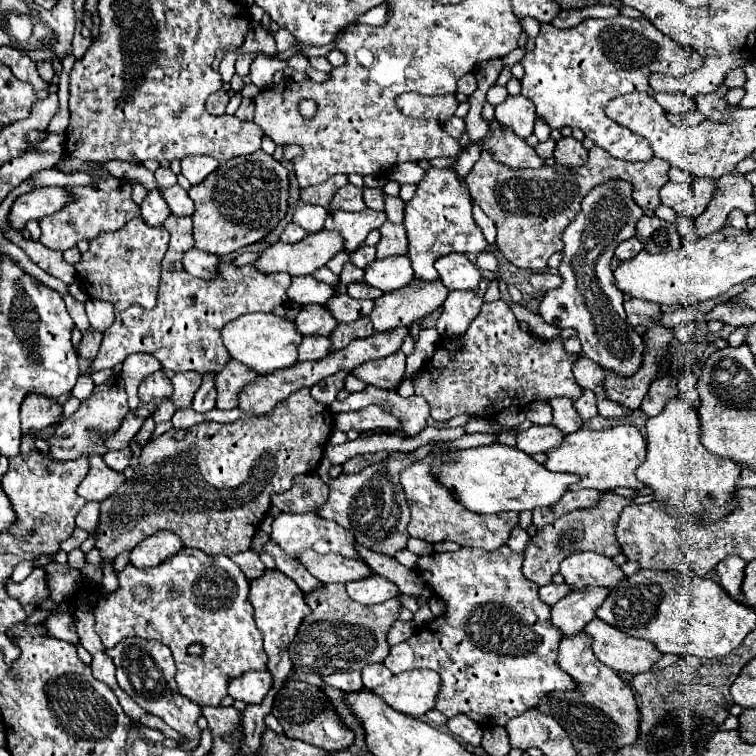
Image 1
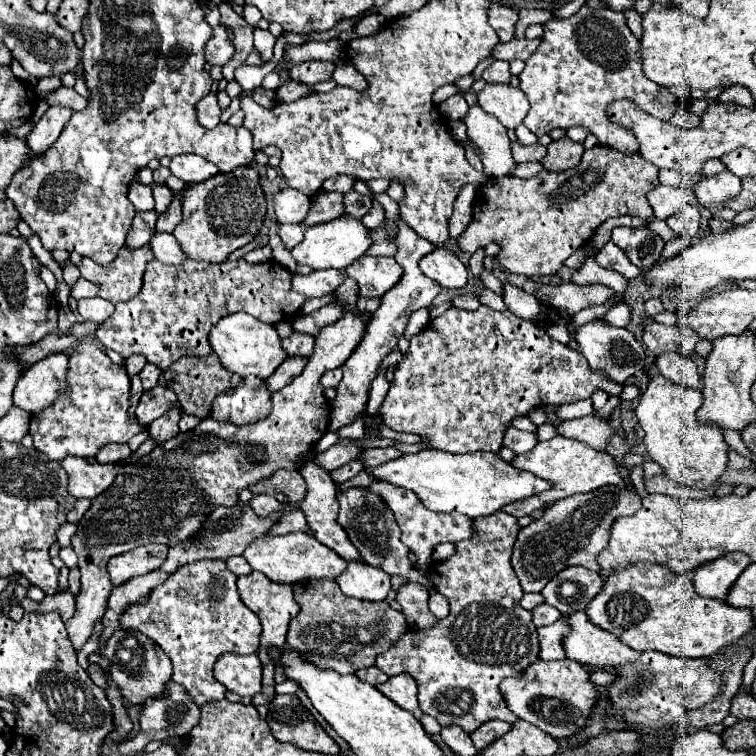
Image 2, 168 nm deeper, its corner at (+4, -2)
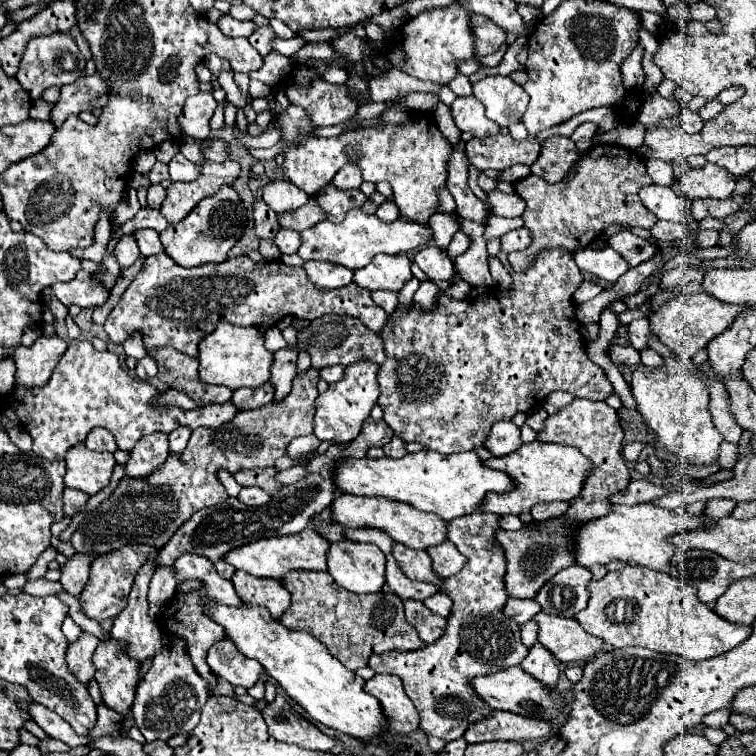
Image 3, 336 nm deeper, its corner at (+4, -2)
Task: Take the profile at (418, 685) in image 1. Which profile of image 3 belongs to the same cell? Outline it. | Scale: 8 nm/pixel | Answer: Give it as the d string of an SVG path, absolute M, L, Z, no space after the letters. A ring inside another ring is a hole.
M376 674L364 684L364 690L380 700L384 714L392 720L392 734L410 734L420 728L420 716L398 676Z

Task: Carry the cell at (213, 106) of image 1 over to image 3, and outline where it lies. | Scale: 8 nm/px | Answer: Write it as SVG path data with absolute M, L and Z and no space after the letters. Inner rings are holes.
M196 94L190 96L184 104L184 112L180 116L180 128L186 136L192 138L208 138L210 136L210 118L214 114L216 100L212 94Z

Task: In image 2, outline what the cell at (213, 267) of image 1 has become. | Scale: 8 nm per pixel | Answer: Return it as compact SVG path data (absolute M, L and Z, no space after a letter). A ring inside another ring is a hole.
M156 232L150 240L150 248L154 258L164 264L182 264L186 260L186 254L180 250L180 244L174 240L172 234Z

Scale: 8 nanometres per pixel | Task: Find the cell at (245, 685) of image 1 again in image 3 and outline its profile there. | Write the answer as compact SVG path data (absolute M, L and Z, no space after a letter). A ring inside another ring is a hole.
M232 640L216 642L208 650L208 666L216 676L228 680L232 686L244 688L252 688L264 670L258 660L246 658Z

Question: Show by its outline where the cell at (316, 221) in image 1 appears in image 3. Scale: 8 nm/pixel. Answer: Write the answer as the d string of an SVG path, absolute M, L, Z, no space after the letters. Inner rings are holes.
M272 180L264 186L264 202L278 214L300 208L308 202L308 194L286 180Z

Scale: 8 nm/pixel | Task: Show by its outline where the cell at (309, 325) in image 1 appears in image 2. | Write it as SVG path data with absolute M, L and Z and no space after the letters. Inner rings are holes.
M294 332L290 338L282 340L282 348L288 352L288 356L308 358L312 354L312 348L314 348L314 338Z

